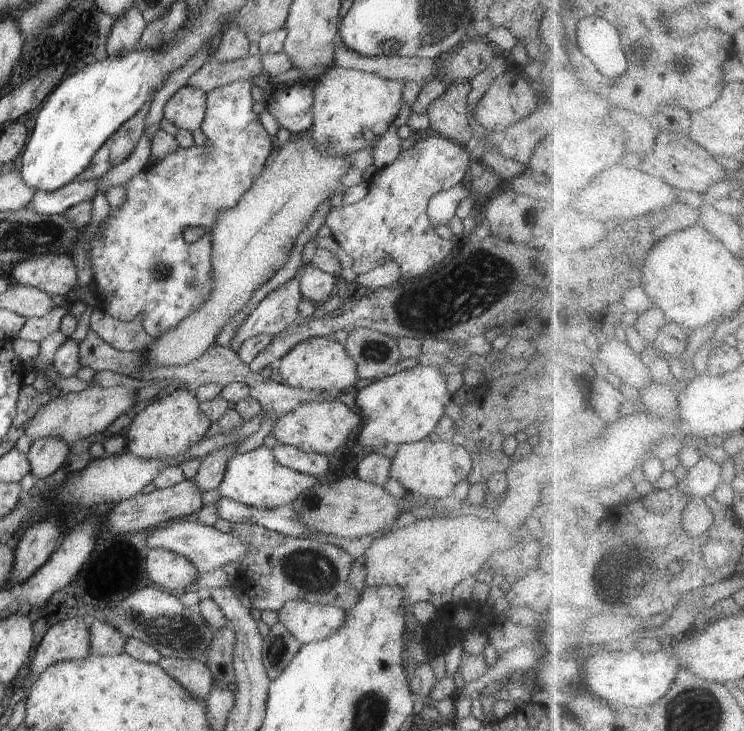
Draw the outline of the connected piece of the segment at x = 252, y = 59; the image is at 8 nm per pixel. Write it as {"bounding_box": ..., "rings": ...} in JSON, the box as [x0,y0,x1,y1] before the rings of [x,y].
{"bounding_box":[186,55,266,93],"rings":[[[248,55],[243,59],[236,59],[228,62],[220,62],[216,58],[206,61],[206,64],[199,68],[190,78],[186,85],[192,85],[205,93],[215,88],[230,84],[234,81],[253,82],[254,78],[266,74],[263,69],[261,55]]]}

